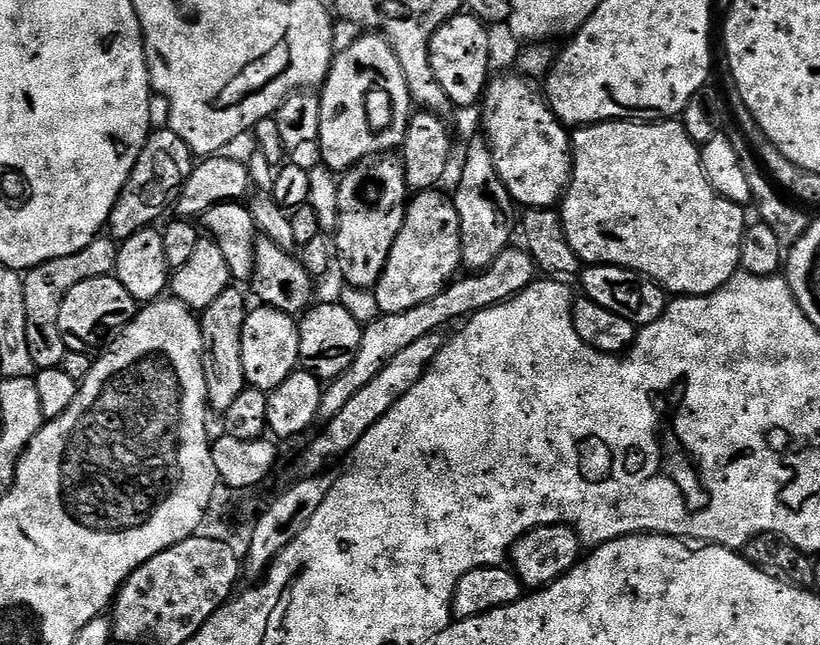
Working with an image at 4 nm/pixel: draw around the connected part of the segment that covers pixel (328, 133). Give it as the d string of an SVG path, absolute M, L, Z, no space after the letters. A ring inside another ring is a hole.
M360 34L345 52L335 53L332 69L322 85L320 97L320 139L318 149L323 167L343 174L360 160L391 153L399 149L406 138L408 121L414 112L412 95L406 86L406 74L398 66L394 50L379 34ZM381 92L392 107L392 117L381 132L375 132L368 121L368 95Z

